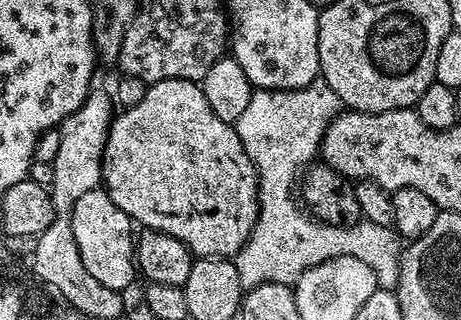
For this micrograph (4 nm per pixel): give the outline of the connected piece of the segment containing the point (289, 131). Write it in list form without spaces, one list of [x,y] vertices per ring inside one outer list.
[[[321,79],[299,89],[255,89],[252,99],[248,99],[248,108],[236,128],[242,149],[252,159],[258,176],[258,218],[252,235],[233,258],[243,290],[273,281],[289,282],[333,257],[355,257],[368,263],[380,289],[397,290],[404,245],[391,226],[365,219],[355,221],[352,227],[327,225],[311,216],[296,196],[294,180],[299,180],[303,170],[319,156],[327,127],[343,109],[336,91]]]

